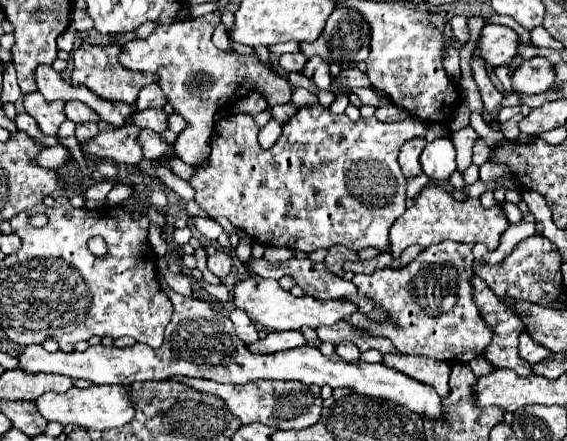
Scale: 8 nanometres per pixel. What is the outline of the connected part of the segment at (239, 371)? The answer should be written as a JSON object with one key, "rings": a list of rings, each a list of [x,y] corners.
{"rings":[[[159,274],[159,284],[165,290],[165,294],[169,296],[171,304],[173,304],[173,318],[169,324],[169,334],[165,336],[165,342],[161,344],[161,348],[153,350],[147,344],[135,344],[131,348],[115,348],[115,346],[89,346],[85,352],[47,352],[41,344],[29,344],[23,348],[23,352],[19,354],[19,368],[23,372],[29,374],[39,374],[39,372],[55,372],[55,374],[63,374],[63,376],[71,376],[71,378],[83,378],[89,380],[93,384],[119,384],[119,386],[129,386],[133,382],[145,382],[145,380],[167,380],[173,376],[191,376],[191,378],[207,378],[207,380],[215,380],[221,384],[247,384],[253,380],[261,380],[261,378],[273,378],[273,380],[299,380],[303,384],[317,384],[317,386],[325,386],[329,384],[331,388],[351,388],[357,394],[363,396],[371,396],[371,398],[381,398],[381,400],[391,400],[397,406],[405,406],[409,410],[413,410],[415,414],[419,414],[421,418],[427,418],[431,422],[445,422],[443,416],[443,406],[441,406],[441,398],[437,392],[433,392],[433,388],[429,388],[429,384],[421,384],[419,380],[413,380],[409,376],[405,376],[403,372],[395,372],[393,368],[387,368],[383,364],[367,364],[367,362],[347,362],[341,356],[333,354],[333,356],[323,356],[319,348],[309,348],[309,346],[299,346],[299,348],[291,348],[291,350],[283,350],[277,354],[269,354],[269,356],[257,356],[251,354],[245,344],[235,336],[233,324],[229,318],[221,316],[219,312],[215,312],[207,302],[197,300],[197,298],[185,298],[177,292],[173,292],[165,278]]]}

